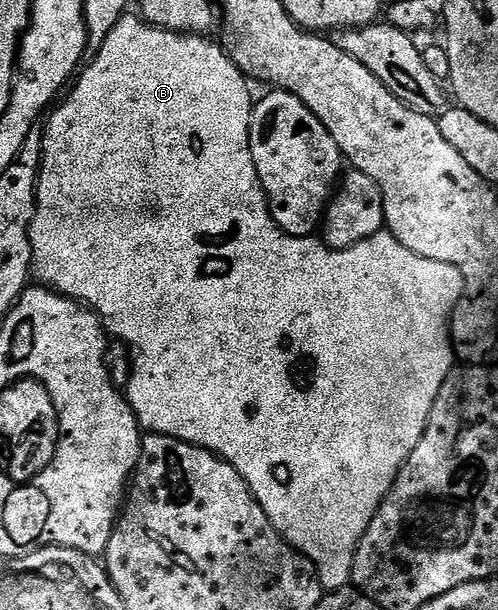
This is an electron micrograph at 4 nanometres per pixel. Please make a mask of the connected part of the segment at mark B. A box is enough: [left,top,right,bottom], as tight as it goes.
[28,16,464,592]

